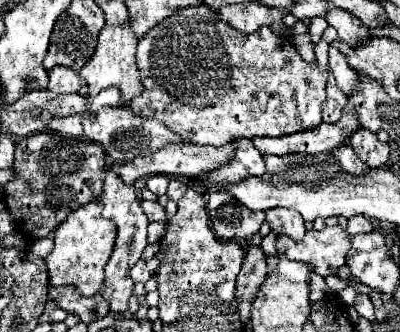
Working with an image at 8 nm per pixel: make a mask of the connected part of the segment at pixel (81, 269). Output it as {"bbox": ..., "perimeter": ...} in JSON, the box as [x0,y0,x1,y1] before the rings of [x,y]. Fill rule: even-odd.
{"bbox":[45,200,117,296],"perimeter":[[[99,200],[85,204],[83,208],[71,212],[71,216],[67,216],[67,220],[53,232],[55,248],[45,258],[51,286],[75,286],[83,296],[95,296],[99,292],[99,286],[103,282],[103,268],[113,252],[117,236],[115,224],[111,224],[111,220],[105,220],[101,216],[101,210],[103,204]]]}

